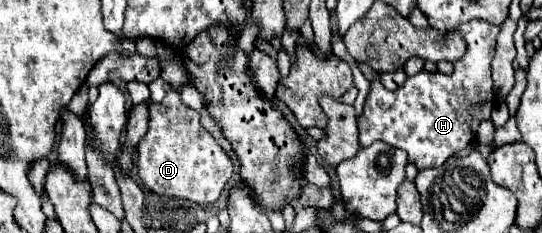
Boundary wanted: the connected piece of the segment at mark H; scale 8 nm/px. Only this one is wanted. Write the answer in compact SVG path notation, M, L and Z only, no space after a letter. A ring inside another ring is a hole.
M471 20L457 28L465 42L465 58L455 62L451 76L421 70L409 76L405 84L393 92L385 90L379 80L371 82L363 114L359 116L359 144L369 146L377 140L401 148L409 154L409 162L419 170L439 168L449 156L463 150L477 134L479 122L491 116L495 94L491 80L491 60L495 56L495 36L499 26L483 20Z

